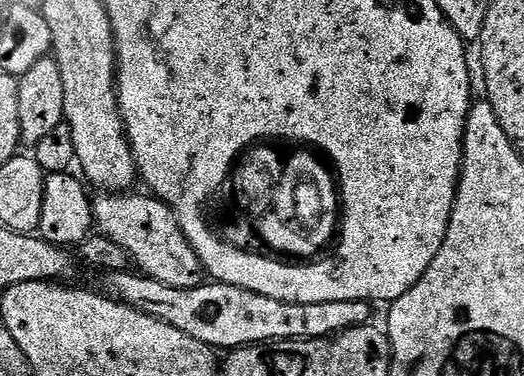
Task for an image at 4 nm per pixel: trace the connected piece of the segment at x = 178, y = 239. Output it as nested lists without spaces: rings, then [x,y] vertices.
[[[103,192],[93,198],[97,232],[112,239],[112,243],[120,243],[120,247],[128,251],[131,262],[147,277],[168,283],[168,287],[173,289],[191,289],[203,284],[202,264],[196,251],[192,251],[192,243],[188,243],[177,215],[157,197],[141,197],[134,192]]]

